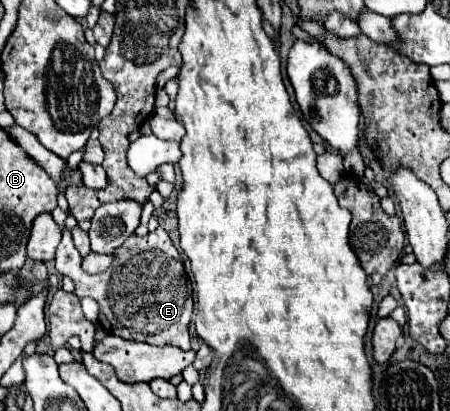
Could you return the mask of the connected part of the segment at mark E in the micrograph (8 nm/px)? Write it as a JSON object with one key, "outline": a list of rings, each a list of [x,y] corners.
{"outline":[[[158,228],[156,232],[150,232],[146,236],[132,234],[128,238],[128,242],[124,242],[124,246],[114,250],[114,254],[116,254],[116,262],[106,272],[90,276],[81,268],[82,257],[74,248],[70,230],[64,230],[62,242],[58,244],[58,250],[56,250],[56,270],[62,276],[72,278],[76,296],[90,296],[100,304],[98,322],[102,324],[102,328],[108,334],[120,336],[124,340],[138,340],[138,342],[148,342],[148,344],[170,342],[170,344],[180,346],[182,350],[188,350],[190,348],[188,324],[190,324],[190,316],[192,316],[192,288],[190,288],[190,280],[184,272],[182,258],[178,254],[178,250],[174,248],[170,236],[162,228]]]}

